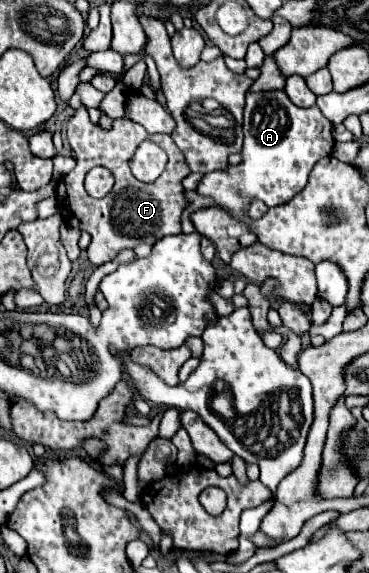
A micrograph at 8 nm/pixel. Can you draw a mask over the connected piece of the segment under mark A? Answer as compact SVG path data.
M283 90L249 92L245 102L243 122L243 164L229 166L229 172L211 172L199 182L197 192L211 196L231 216L243 220L249 200L259 198L267 206L289 202L307 184L307 176L317 160L329 156L333 150L331 124L321 116L319 108L295 106Z

